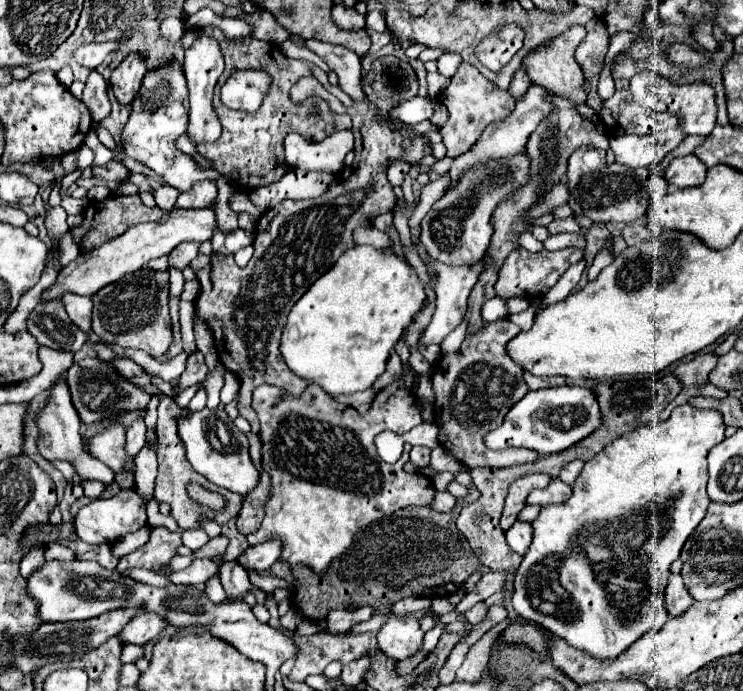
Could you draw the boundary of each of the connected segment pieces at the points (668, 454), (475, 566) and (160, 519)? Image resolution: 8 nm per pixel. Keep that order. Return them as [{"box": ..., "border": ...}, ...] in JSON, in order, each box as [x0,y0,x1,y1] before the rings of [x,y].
[{"box":[512,404,726,660],"border":[[[684,404],[684,406],[678,406],[670,414],[668,420],[658,422],[658,424],[640,426],[634,432],[624,434],[618,440],[614,440],[612,444],[608,444],[608,448],[604,448],[604,452],[600,452],[592,460],[588,460],[584,464],[580,476],[576,478],[576,484],[572,486],[572,496],[564,504],[544,506],[540,510],[538,518],[532,522],[534,540],[532,540],[532,546],[528,548],[528,552],[524,554],[522,564],[520,564],[520,568],[516,572],[516,578],[514,578],[512,606],[520,614],[520,618],[530,618],[530,620],[540,622],[544,628],[548,628],[550,632],[564,638],[572,648],[582,650],[588,656],[598,658],[598,660],[614,660],[616,656],[626,652],[642,634],[646,634],[654,626],[654,614],[656,614],[658,600],[662,600],[662,604],[664,604],[664,588],[668,584],[670,564],[674,560],[678,560],[686,538],[700,524],[700,520],[704,518],[706,508],[710,504],[708,494],[706,494],[706,484],[708,484],[706,454],[708,454],[710,448],[714,448],[716,444],[720,444],[726,438],[724,430],[726,430],[726,426],[724,426],[724,420],[722,420],[720,412],[716,412],[716,410],[698,410],[690,404]]]},{"box":[294,486,486,618],"border":[[[470,486],[470,494],[458,500],[454,510],[440,514],[428,506],[410,506],[394,512],[360,530],[344,556],[332,562],[324,576],[316,576],[306,566],[296,566],[294,578],[300,582],[294,594],[294,608],[308,618],[326,618],[330,608],[346,608],[348,604],[372,606],[376,612],[388,608],[408,596],[438,598],[462,588],[464,580],[478,572],[486,574],[462,532],[456,528],[456,516],[462,504],[478,498],[478,490]]]},{"box":[146,499,179,530],"border":[[[151,499],[146,504],[147,523],[153,527],[165,526],[168,529],[178,530],[179,526],[177,522],[170,515],[162,515],[159,511],[159,502],[156,499]]]}]

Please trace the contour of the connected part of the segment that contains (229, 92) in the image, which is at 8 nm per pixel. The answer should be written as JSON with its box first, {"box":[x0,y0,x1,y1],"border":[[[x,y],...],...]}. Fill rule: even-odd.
{"box":[222,68,272,112],"border":[[[262,68],[232,72],[232,76],[222,86],[222,102],[232,110],[256,112],[264,100],[264,92],[268,92],[270,80],[272,78]]]}

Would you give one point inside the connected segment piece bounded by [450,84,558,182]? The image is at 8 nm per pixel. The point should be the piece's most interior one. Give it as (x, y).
(504, 138)

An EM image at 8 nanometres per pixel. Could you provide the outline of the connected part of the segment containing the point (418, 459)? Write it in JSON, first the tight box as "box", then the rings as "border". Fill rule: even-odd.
{"box":[410,446,430,468],"border":[[[414,446],[412,452],[410,452],[410,462],[416,464],[418,468],[426,468],[428,466],[428,460],[430,460],[430,448],[426,446]]]}

